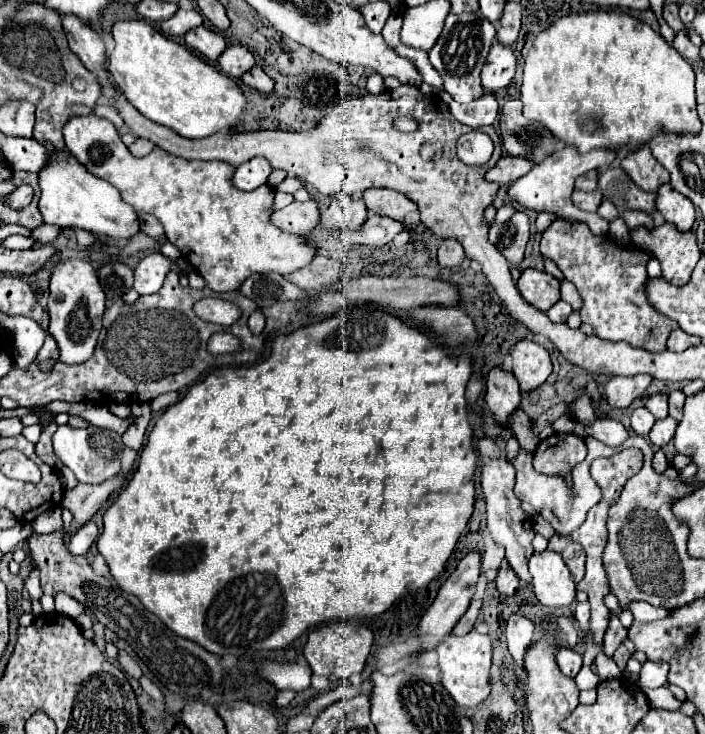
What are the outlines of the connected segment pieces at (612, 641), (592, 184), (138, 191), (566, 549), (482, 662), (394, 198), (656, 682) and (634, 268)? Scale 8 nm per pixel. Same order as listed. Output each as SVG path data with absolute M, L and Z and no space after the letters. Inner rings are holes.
M617 615L611 617L607 633L605 633L605 645L603 645L603 653L605 655L613 655L617 651L619 645L623 645L623 641L627 639L627 629L621 625L621 621L617 619Z
M589 171L589 173L581 175L581 177L577 177L575 189L581 189L581 191L595 191L595 189L597 189L597 171Z
M85 115L85 117L71 117L63 127L63 137L69 153L87 167L93 175L111 181L113 187L119 189L125 203L129 203L135 211L145 211L155 215L163 227L167 239L183 253L183 257L199 271L207 287L213 291L233 291L237 289L247 277L253 273L279 273L287 275L309 265L311 259L317 255L311 243L307 243L303 237L283 233L279 227L271 223L273 215L273 189L269 185L261 185L253 191L241 191L231 183L231 177L235 173L235 167L225 161L201 161L201 159L183 159L177 155L171 155L163 151L161 147L155 147L147 157L133 157L127 147L123 145L119 133L111 129L111 121L97 117L97 115ZM101 147L105 155L101 159L91 157L91 149Z
M553 535L549 539L549 549L551 551L557 551L563 561L567 563L571 575L573 575L573 581L579 583L583 579L583 573L585 573L585 551L579 543L575 543L571 537L563 537L563 535Z
M475 629L467 635L447 635L437 647L439 667L441 667L441 685L449 695L463 707L475 707L489 695L489 667L491 667L491 639L481 635Z
M367 189L363 193L363 201L369 213L391 217L395 221L403 221L407 213L417 209L417 205L411 199L393 189Z
M647 661L641 671L639 671L639 679L637 679L637 685L645 691L645 689L657 689L657 687L663 687L667 683L667 671L669 671L669 665L667 663L653 663L653 661Z
M555 219L549 229L541 235L541 253L557 263L563 275L577 287L583 307L581 321L591 325L601 339L627 341L633 347L661 353L669 333L679 325L657 313L645 299L645 279L647 279L647 257L649 253L637 247L617 247L609 235L597 237L589 231L585 223L569 223L565 219Z

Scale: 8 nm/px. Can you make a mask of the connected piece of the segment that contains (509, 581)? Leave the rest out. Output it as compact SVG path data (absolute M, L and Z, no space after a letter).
M501 563L501 569L499 569L499 573L497 573L497 579L495 579L495 583L497 583L497 591L501 593L501 595L513 595L517 589L519 589L519 579L517 579L517 575L513 573L513 569L509 567L509 563Z

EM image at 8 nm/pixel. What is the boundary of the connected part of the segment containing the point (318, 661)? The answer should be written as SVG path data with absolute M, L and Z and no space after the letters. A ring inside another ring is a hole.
M337 621L337 623L321 625L315 631L311 631L307 645L303 649L303 655L309 661L309 667L313 669L315 675L325 675L325 677L335 675L337 679L345 681L353 673L363 671L365 661L371 653L371 647L373 647L373 633L365 625L359 625L353 621Z

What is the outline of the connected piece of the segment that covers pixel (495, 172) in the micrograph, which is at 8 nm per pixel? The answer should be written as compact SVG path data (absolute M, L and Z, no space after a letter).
M507 155L507 157L501 157L499 163L493 169L487 171L485 177L489 181L497 181L501 185L509 185L515 179L519 179L521 175L525 175L527 171L531 171L533 165L535 163L525 159L525 157L511 157L511 155Z

